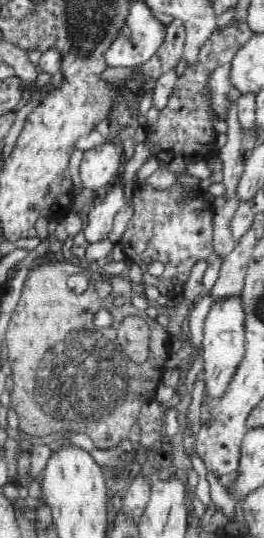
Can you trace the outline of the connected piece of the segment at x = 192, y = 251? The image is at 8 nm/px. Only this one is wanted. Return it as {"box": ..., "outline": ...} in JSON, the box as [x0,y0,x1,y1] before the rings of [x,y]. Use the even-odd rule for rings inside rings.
{"box":[118,182,212,300],"outline":[[[175,182],[171,188],[166,191],[159,191],[144,183],[143,186],[137,186],[132,205],[134,205],[134,213],[129,219],[127,226],[118,242],[122,251],[129,257],[133,263],[137,263],[146,273],[146,265],[151,261],[161,261],[165,266],[165,273],[159,277],[145,274],[143,283],[158,287],[162,295],[166,295],[173,300],[181,297],[185,283],[190,275],[192,267],[196,261],[200,259],[208,259],[212,253],[212,202],[206,198],[204,192],[198,192],[192,188]]]}

